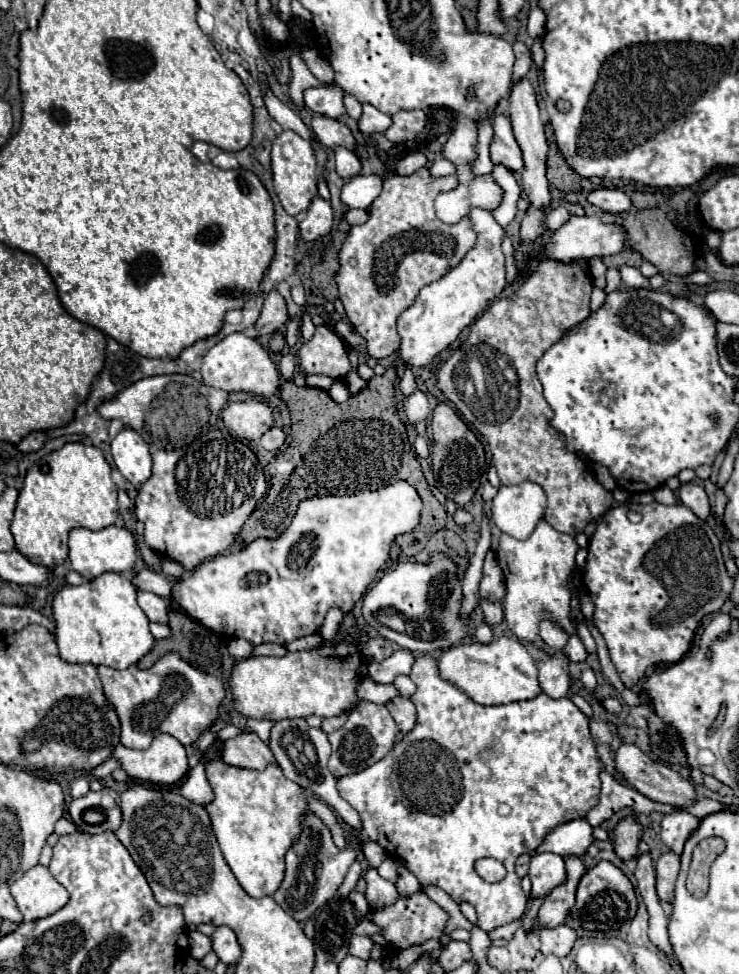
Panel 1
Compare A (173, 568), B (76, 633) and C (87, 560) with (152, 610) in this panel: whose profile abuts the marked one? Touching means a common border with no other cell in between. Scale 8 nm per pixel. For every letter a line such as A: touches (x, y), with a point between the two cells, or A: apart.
A: apart
B: touches (142, 608)
C: apart

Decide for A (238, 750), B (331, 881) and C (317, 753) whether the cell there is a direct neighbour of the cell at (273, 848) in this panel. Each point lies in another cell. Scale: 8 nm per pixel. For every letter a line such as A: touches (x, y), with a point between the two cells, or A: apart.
A: touches (246, 767)
B: touches (286, 852)
C: touches (289, 778)

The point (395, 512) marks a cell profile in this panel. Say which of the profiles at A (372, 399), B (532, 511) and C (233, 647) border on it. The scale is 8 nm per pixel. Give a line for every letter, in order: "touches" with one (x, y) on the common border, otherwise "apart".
A: touches (351, 493)
B: apart
C: touches (242, 638)

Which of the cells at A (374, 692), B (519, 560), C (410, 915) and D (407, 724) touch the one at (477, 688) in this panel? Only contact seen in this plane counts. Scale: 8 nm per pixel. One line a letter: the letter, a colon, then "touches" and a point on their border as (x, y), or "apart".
A: apart
B: touches (518, 637)
C: apart
D: apart

